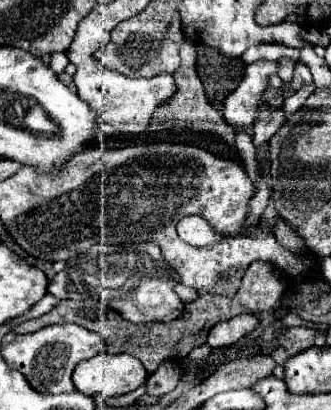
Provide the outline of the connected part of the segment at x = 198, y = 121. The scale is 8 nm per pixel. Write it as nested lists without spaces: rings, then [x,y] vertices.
[[[187,37],[183,41],[181,47],[181,67],[173,73],[175,75],[175,83],[177,83],[177,93],[163,103],[163,107],[159,105],[153,113],[153,119],[149,123],[149,131],[157,133],[157,131],[165,131],[165,129],[191,129],[191,131],[205,131],[205,133],[213,133],[219,139],[223,139],[229,147],[235,147],[235,129],[231,129],[231,125],[225,123],[225,119],[221,117],[219,111],[215,111],[205,95],[203,83],[195,71],[195,43],[191,43]]]

